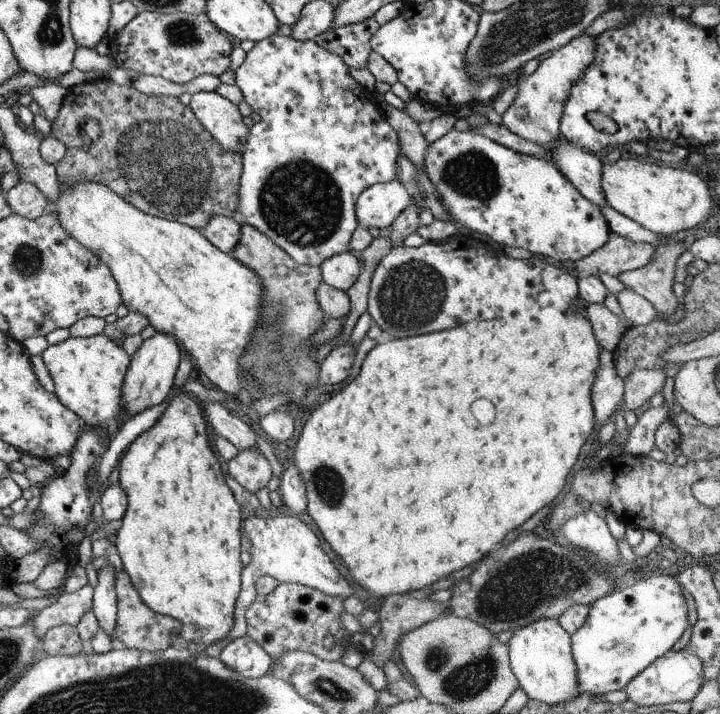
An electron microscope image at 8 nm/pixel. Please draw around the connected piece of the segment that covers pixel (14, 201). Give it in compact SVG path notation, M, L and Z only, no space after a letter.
M18 182L2 195L12 212L27 220L39 218L49 207L39 189L28 182Z

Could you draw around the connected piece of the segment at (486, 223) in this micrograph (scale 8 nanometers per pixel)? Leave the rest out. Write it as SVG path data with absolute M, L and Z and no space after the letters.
M451 129L427 145L423 160L427 180L431 180L447 216L473 232L489 236L497 244L523 248L533 255L541 254L555 262L575 262L601 248L609 238L611 229L599 208L585 200L547 158L519 154L486 136Z

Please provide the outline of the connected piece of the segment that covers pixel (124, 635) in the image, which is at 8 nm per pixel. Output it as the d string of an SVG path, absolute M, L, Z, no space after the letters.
M113 570L115 572L115 582L113 582L113 590L115 590L116 598L116 616L117 624L115 624L115 639L119 646L128 649L148 650L149 652L161 652L170 647L173 634L177 634L180 624L177 620L159 613L149 610L137 591L131 586L131 582L126 572L123 570Z

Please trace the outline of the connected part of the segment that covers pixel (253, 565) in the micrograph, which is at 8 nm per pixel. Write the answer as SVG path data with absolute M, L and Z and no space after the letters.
M274 509L273 512L267 514L263 511L256 512L256 515L246 513L241 521L241 533L251 544L251 548L248 550L251 561L241 570L241 590L239 590L239 596L235 598L235 608L233 608L233 628L229 630L227 638L217 640L207 646L205 652L210 657L217 657L229 642L246 635L244 614L246 608L249 608L249 605L255 600L255 581L259 576L271 576L278 583L302 584L317 589L327 596L336 596L342 601L349 596L361 597L360 592L357 594L340 572L335 569L327 554L321 549L317 536L307 528L301 518L288 513L279 514Z

